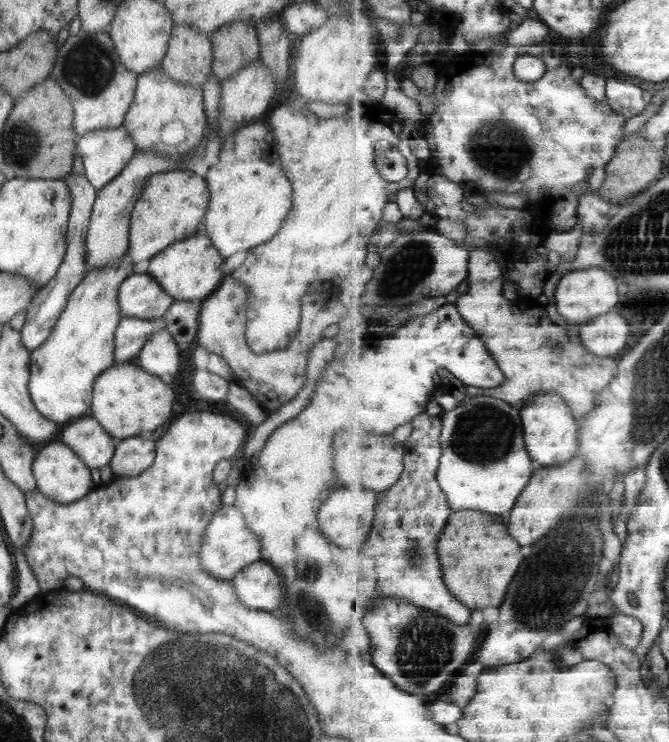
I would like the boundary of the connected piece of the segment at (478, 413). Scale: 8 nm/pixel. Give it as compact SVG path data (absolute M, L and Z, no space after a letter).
M490 396L463 398L453 411L443 413L444 455L441 459L439 482L447 496L450 496L454 510L484 510L492 514L512 512L520 496L532 483L537 469L527 446L523 415L512 403Z

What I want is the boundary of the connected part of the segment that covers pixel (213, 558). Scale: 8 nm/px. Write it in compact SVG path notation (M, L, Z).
M223 505L210 520L200 551L202 570L212 577L230 581L247 565L262 560L259 538L249 529L244 515L234 506Z

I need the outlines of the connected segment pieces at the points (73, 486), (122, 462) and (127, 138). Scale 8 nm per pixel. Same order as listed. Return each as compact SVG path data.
M52 442L48 446L37 448L36 454L32 464L32 473L37 480L37 490L45 497L50 497L50 500L60 502L60 504L78 502L80 498L89 494L90 490L96 488L90 475L91 469L65 443Z
M140 436L118 441L115 454L110 460L109 468L116 475L131 477L148 470L156 458L156 440L144 440Z
M123 124L115 129L87 132L78 137L76 147L83 160L84 175L98 191L122 172L137 151L133 136Z

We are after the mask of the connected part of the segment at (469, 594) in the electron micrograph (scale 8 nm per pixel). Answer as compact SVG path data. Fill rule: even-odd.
M464 522L450 524L444 532L444 538L440 542L446 582L450 590L462 600L468 602L468 606L476 608L490 608L490 606L502 606L510 584L514 576L518 574L522 562L526 560L522 554L522 546L512 538L508 526L504 524L492 524L492 526L462 526ZM470 530L472 532L466 532ZM482 570L484 570L484 582L482 582Z

